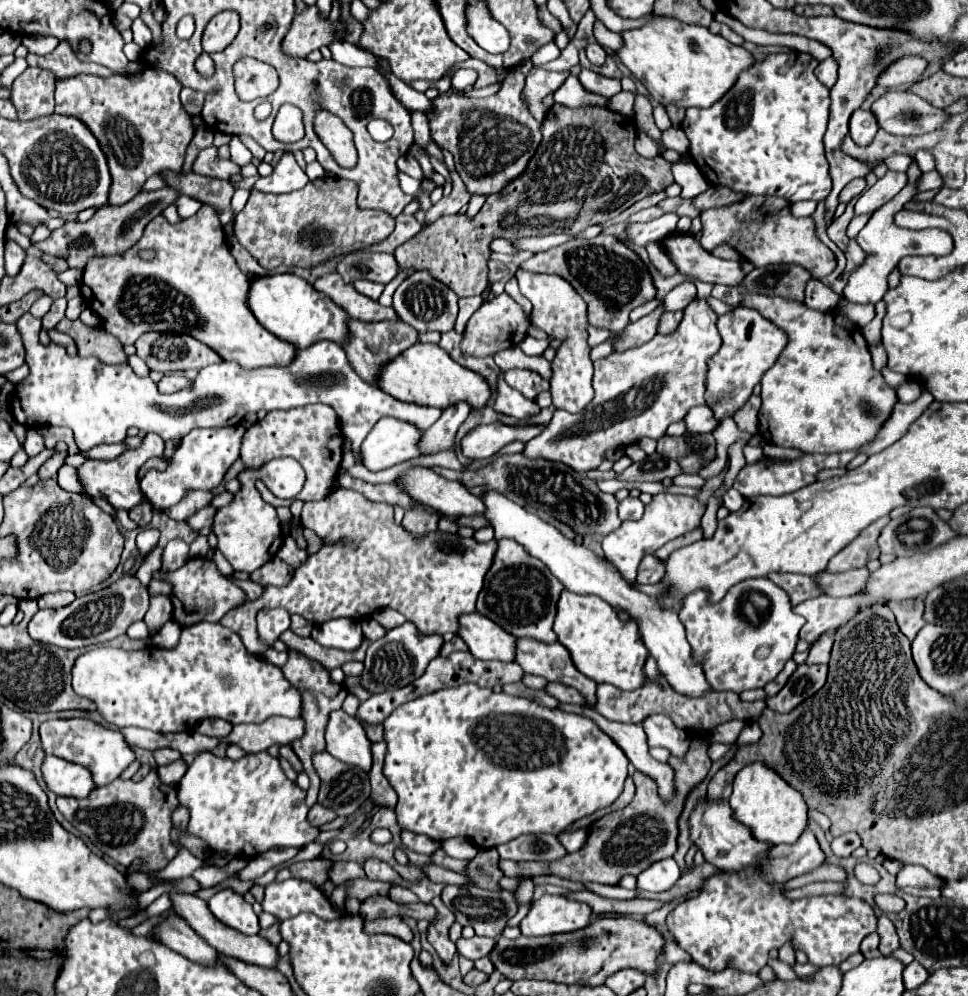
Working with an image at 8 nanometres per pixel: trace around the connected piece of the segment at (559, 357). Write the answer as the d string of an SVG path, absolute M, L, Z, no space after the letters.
M518 268L516 280L520 284L520 292L532 302L530 324L562 340L552 360L552 378L550 378L552 404L556 408L566 408L568 412L580 412L592 400L592 394L594 394L590 346L586 342L588 340L586 302L570 286L568 280L554 274L534 274L534 272L526 272L524 268Z

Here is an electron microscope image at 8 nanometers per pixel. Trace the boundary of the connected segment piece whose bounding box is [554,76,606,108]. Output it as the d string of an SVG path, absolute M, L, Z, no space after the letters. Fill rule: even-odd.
M568 76L568 78L566 78L566 82L562 84L562 88L558 88L558 90L554 92L554 102L566 104L566 106L570 106L570 108L590 106L590 104L606 106L606 98L594 96L594 94L586 92L586 90L582 88L582 84L578 82L578 76Z

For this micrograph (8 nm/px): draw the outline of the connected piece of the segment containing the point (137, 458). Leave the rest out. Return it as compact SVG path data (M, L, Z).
M146 434L142 438L142 444L134 450L126 450L122 456L114 458L114 460L86 460L80 468L78 468L78 474L80 474L80 480L86 488L86 494L92 496L92 498L106 498L114 508L124 508L124 510L130 510L132 506L140 504L142 500L142 492L140 492L140 486L138 486L138 470L140 466L148 460L148 458L154 458L154 456L162 456L164 454L164 440L158 436L158 434Z

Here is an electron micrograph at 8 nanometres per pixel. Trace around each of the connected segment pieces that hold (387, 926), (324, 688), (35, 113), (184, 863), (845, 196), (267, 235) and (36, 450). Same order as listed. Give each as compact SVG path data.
M384 918L384 920L374 920L374 922L368 922L366 920L366 930L368 932L394 934L394 936L402 938L404 942L410 942L412 940L412 930L404 924L402 918Z
M288 650L288 656L290 660L286 662L286 668L282 668L284 676L290 680L290 684L294 684L300 692L302 692L302 698L304 698L304 708L302 708L302 718L306 722L306 732L300 740L294 740L292 742L292 748L296 752L296 756L300 758L302 766L304 766L304 772L308 774L310 778L310 788L308 788L308 794L306 794L306 806L314 806L316 804L316 796L318 796L318 786L320 786L320 778L312 766L312 754L324 750L326 742L324 742L324 732L326 732L326 720L330 716L330 712L342 708L342 702L344 698L348 696L348 690L342 686L342 684L336 684L332 682L330 678L330 672L326 668L322 668L322 664L314 662L314 660L306 660L300 652L294 652L294 650Z
M26 68L20 78L14 80L14 106L18 120L32 120L54 112L54 84L56 78L50 70Z
M172 826L172 844L178 848L178 854L170 860L170 864L166 868L162 868L160 872L152 874L156 878L182 878L182 876L190 876L196 868L202 866L202 862L198 860L190 850L186 850L180 840L178 840L178 828Z
M856 178L856 180L848 182L844 186L844 190L840 192L840 202L844 202L844 204L850 202L854 196L860 196L864 192L864 188L866 188L866 180L864 178Z
M320 178L308 182L304 188L290 192L290 194L262 194L250 192L250 200L246 208L238 214L234 222L234 234L238 242L266 268L274 270L276 266L300 266L300 268L314 268L318 264L328 262L334 256L354 252L358 248L366 248L374 242L384 240L394 230L394 218L390 218L382 210L360 210L356 206L358 186L344 178Z
M36 428L26 430L26 440L24 440L24 450L28 456L36 456L44 450L44 436Z

